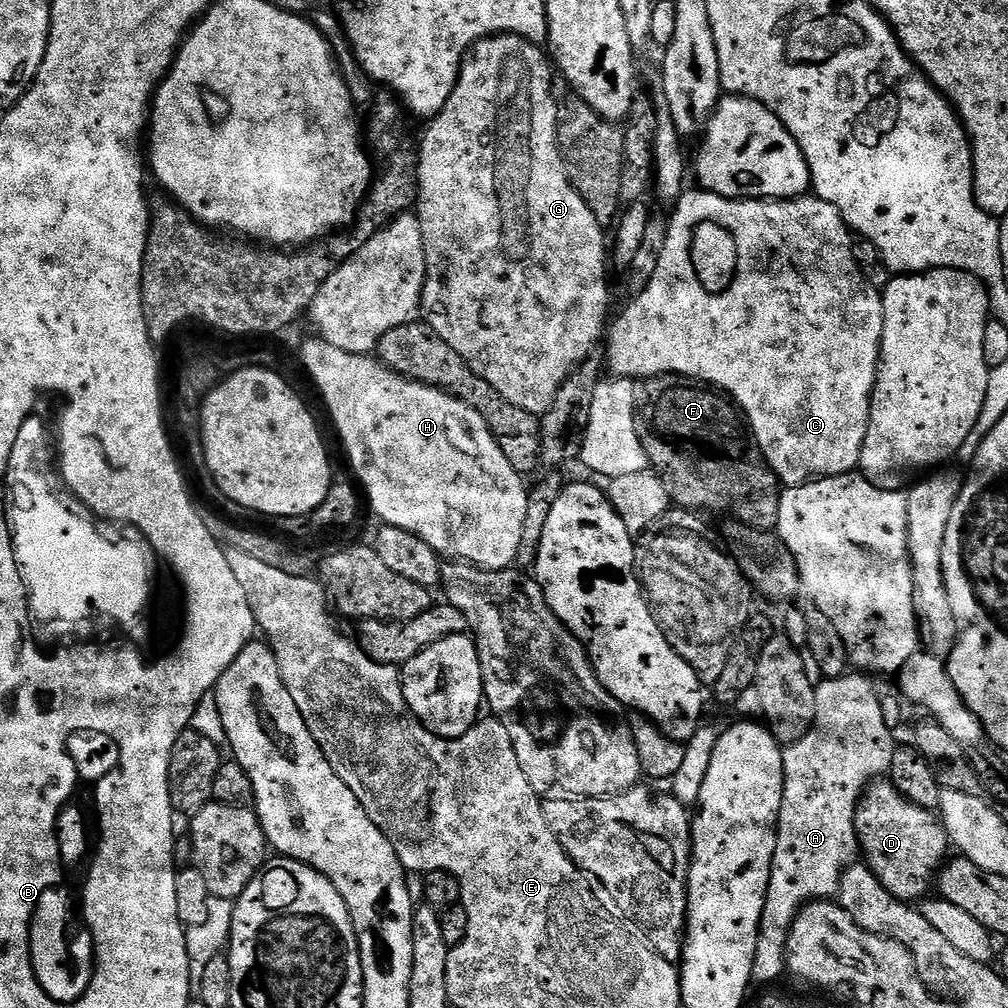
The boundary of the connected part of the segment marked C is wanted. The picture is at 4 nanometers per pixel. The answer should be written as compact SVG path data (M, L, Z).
M699 190L700 192L685 191L680 196L678 203L675 205L676 213L672 216L672 225L668 228L668 234L664 238L665 248L662 250L661 262L658 270L654 273L648 288L643 293L637 295L632 301L633 304L615 320L610 328L610 336L612 338L608 344L608 364L612 367L611 375L613 377L632 378L630 376L644 376L643 378L651 378L654 376L691 376L693 380L701 381L709 386L715 386L717 389L723 390L739 407L742 409L750 427L753 436L760 444L760 449L764 451L764 457L768 459L768 465L776 471L776 476L780 480L781 485L795 486L798 484L806 484L809 480L814 480L822 476L843 476L851 473L853 469L860 463L860 455L862 454L862 446L866 442L866 434L868 433L868 423L872 417L874 407L874 393L876 390L876 371L880 369L880 343L882 342L882 334L884 333L884 298L881 289L876 288L864 276L864 271L860 268L860 263L856 260L856 244L854 243L854 233L848 227L848 223L844 221L843 212L838 211L830 202L820 199L815 194L805 194L795 197L791 200L731 200L725 196L719 196L716 192L707 190Z

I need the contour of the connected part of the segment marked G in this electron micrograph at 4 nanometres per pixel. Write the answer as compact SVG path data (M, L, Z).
M501 34L498 36L485 36L479 40L471 49L470 55L467 57L466 63L461 67L460 79L456 81L456 89L452 92L450 98L446 102L446 106L440 111L429 124L428 133L424 136L424 142L420 144L420 184L419 184L419 199L418 199L418 215L421 220L424 237L427 240L427 255L430 257L428 266L428 279L424 287L423 296L423 311L425 313L432 312L436 307L440 307L440 312L444 315L444 328L442 327L442 335L447 340L448 345L458 353L461 358L468 363L477 374L486 382L490 382L490 386L494 386L494 390L498 390L498 394L502 394L502 398L506 398L514 406L518 406L522 410L533 414L543 414L552 407L559 396L561 388L568 380L569 376L593 355L592 352L596 348L596 343L600 340L600 335L605 335L606 325L608 320L608 260L610 264L610 240L604 237L606 232L605 225L601 224L600 220L590 210L590 206L582 198L582 194L576 189L572 182L571 175L567 164L564 163L564 153L560 150L560 114L561 109L556 108L556 96L552 93L552 68L550 56L543 52L539 43L533 42L523 36L513 36L511 34Z

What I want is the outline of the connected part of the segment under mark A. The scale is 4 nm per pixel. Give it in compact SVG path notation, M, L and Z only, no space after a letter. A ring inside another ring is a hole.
M845 674L829 680L821 679L816 684L816 717L812 723L812 729L800 740L796 740L783 749L784 754L784 793L782 794L782 810L780 811L780 821L776 824L776 849L774 850L774 862L772 863L772 873L770 874L770 886L766 894L766 906L762 910L760 919L760 933L758 934L758 946L754 954L754 970L752 979L757 985L768 984L771 980L776 980L780 975L785 975L786 961L788 958L788 935L792 929L792 923L796 921L796 916L800 909L806 904L813 902L828 902L840 891L840 880L844 876L844 871L852 864L857 863L860 852L860 839L856 837L856 808L860 804L860 799L864 797L864 791L869 784L881 779L891 769L892 759L898 747L894 732L886 726L883 718L883 702L881 693L876 693L876 688L871 684L869 677L864 674L852 676Z

